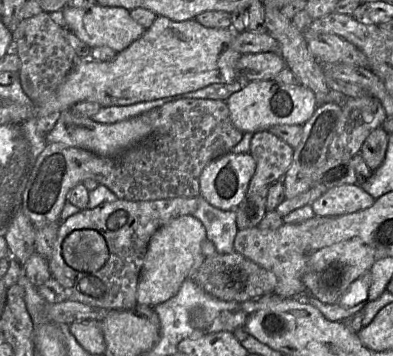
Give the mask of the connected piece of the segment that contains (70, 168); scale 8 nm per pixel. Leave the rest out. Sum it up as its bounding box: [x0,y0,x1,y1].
[21,98,243,227]

